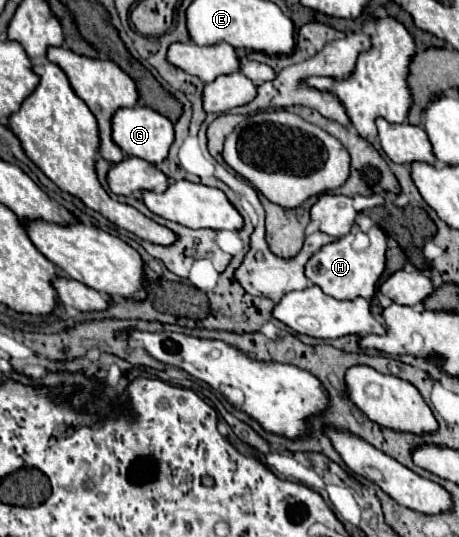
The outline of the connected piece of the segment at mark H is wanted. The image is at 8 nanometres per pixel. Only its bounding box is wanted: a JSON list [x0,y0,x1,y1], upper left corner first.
[304,225,386,301]

